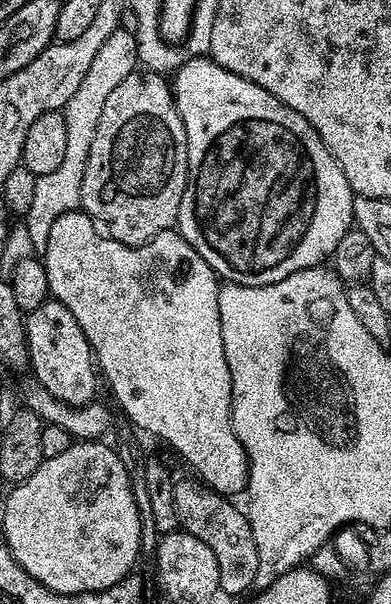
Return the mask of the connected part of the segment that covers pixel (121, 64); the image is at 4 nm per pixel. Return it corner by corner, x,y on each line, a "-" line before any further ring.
119,28
116,32
112,32
112,36
108,36
108,40
104,40
104,44
100,44
100,50
96,52
96,60
92,60
84,80
80,80
80,88
72,92
72,100
68,100
68,104
64,107
68,130
64,161
61,162
60,168
56,168
56,172
38,175
36,193
32,195
32,208
28,208
24,216
24,225
28,228
28,236
32,236
35,251
45,251
48,244
48,232
52,232
52,224
56,224
56,216
64,216
64,212
81,207
80,184
84,180
84,164
88,160
88,148
92,148
92,136
96,136
96,124
100,120
100,112
104,112
104,100
108,100
112,88
116,88
116,84
120,84
124,76
133,74
138,65
137,42
133,33
129,29
126,31
126,28

